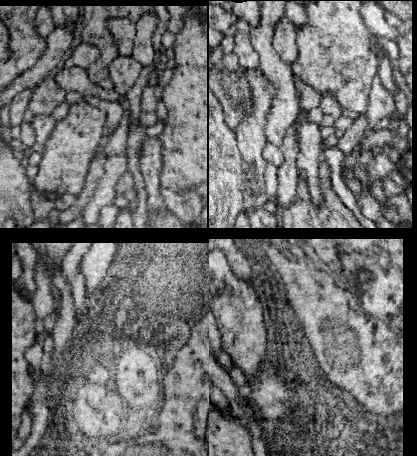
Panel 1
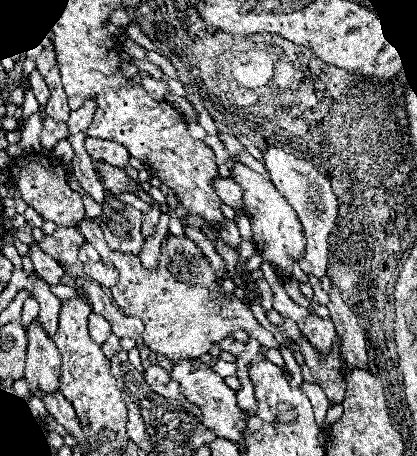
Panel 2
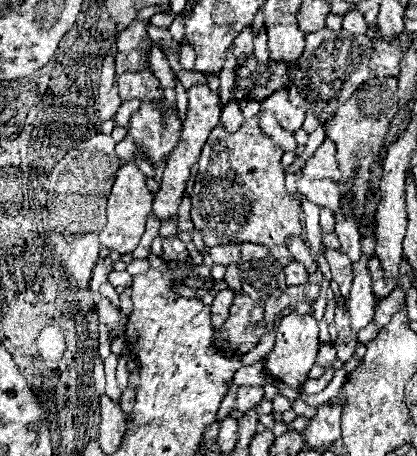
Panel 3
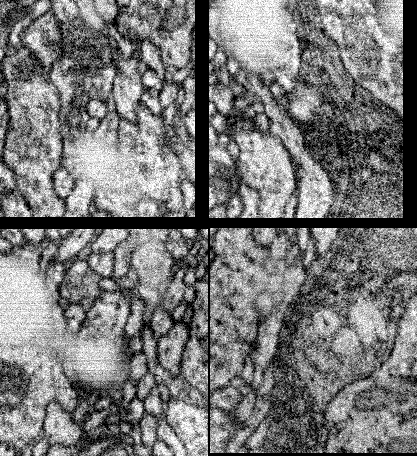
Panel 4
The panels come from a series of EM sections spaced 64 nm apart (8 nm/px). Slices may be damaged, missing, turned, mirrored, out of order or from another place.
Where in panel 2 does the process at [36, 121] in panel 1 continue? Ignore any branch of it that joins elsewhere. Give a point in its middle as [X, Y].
[33, 219]

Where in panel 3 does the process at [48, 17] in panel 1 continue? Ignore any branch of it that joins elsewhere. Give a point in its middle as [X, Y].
[326, 193]

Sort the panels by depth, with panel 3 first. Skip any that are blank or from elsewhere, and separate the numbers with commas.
3, 2, 4, 1

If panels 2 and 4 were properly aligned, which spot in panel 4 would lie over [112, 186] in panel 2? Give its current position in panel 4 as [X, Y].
[161, 299]

